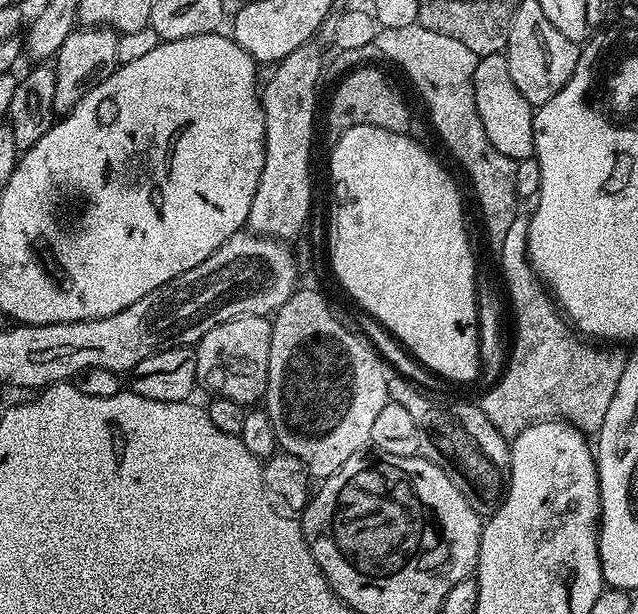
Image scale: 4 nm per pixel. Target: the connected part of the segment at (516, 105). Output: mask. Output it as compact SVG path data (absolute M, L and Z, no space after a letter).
M494 52L476 59L473 94L477 102L477 114L481 118L481 126L485 126L485 134L489 134L489 142L493 142L494 148L501 150L505 158L513 158L516 162L534 156L533 105L525 102L521 90L513 86L513 78L509 78L507 69L507 57L503 52Z

